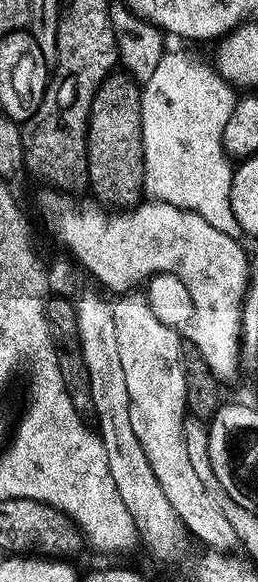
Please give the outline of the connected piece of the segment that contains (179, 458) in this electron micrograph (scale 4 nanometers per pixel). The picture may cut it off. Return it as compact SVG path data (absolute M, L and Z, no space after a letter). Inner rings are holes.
M127 293L118 296L112 304L111 316L114 328L117 330L117 349L120 350L121 369L125 378L125 387L130 397L130 413L133 433L145 449L149 465L153 468L154 477L161 487L161 491L169 500L169 505L183 522L186 534L204 543L204 548L220 553L231 553L234 547L240 546L237 533L231 524L230 514L219 508L214 494L211 494L201 484L198 476L193 472L184 443L183 425L187 418L187 398L185 397L185 379L182 362L183 343L178 332L165 325L152 311L150 303L144 296Z

